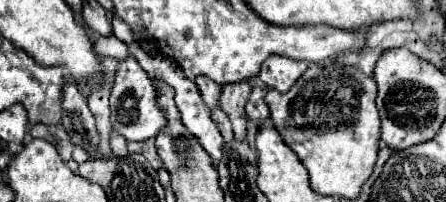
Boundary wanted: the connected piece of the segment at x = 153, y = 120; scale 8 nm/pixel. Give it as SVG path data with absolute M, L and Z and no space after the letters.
M133 57L119 63L111 91L111 123L127 141L145 141L155 137L167 125L167 113L159 107L159 91L155 81L139 67Z

